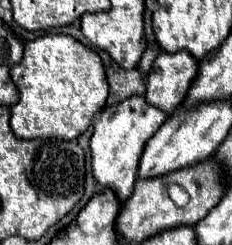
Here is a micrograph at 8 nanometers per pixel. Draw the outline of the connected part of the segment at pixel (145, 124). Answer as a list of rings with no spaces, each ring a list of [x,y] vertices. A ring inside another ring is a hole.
[[[133,95],[127,101],[109,105],[99,113],[99,117],[93,123],[95,131],[91,137],[91,155],[93,155],[93,175],[101,189],[111,187],[121,201],[131,197],[143,147],[167,117],[169,115],[165,111],[149,105],[141,95]]]

